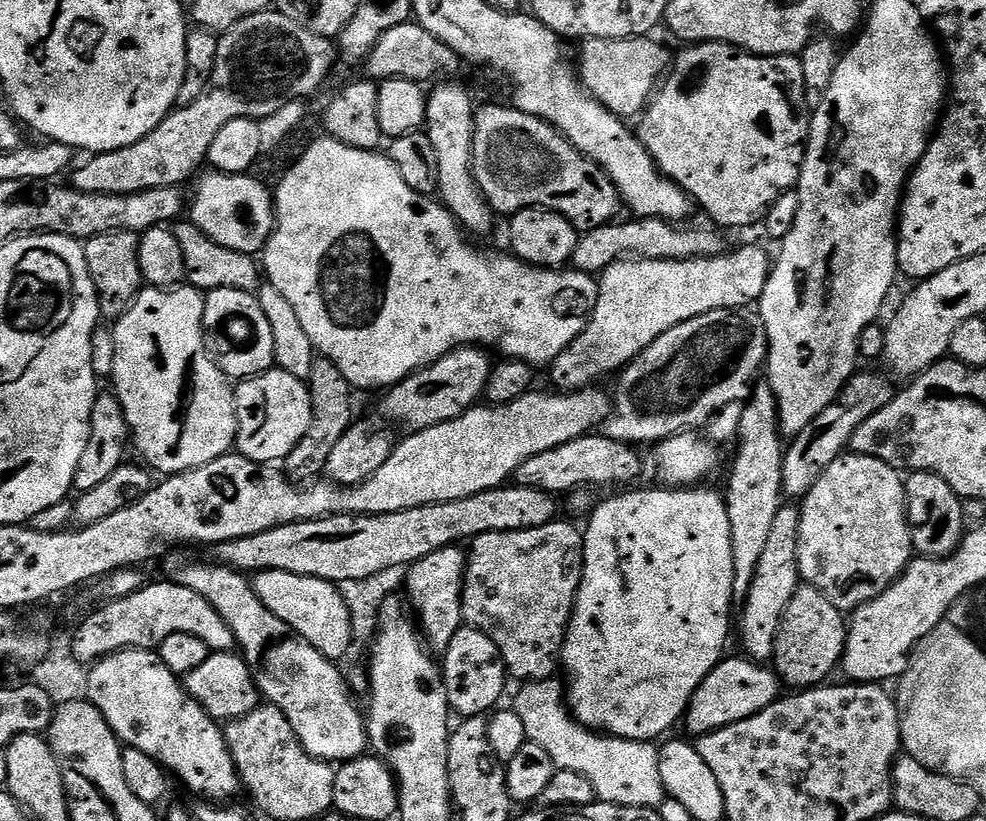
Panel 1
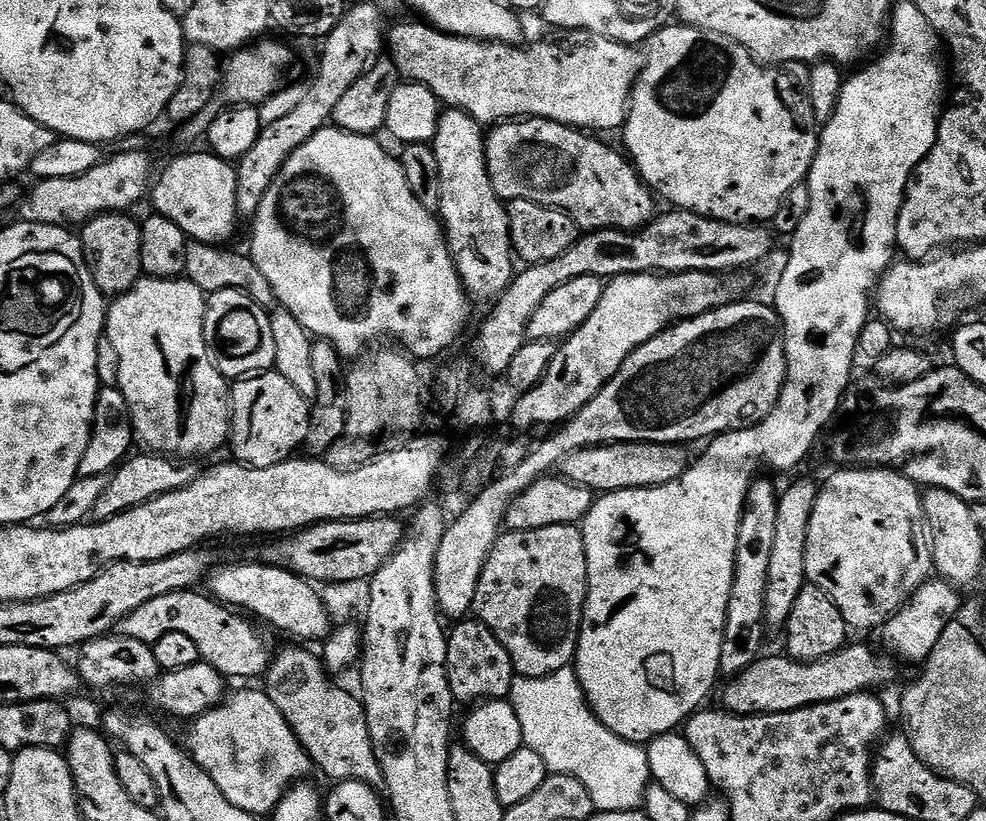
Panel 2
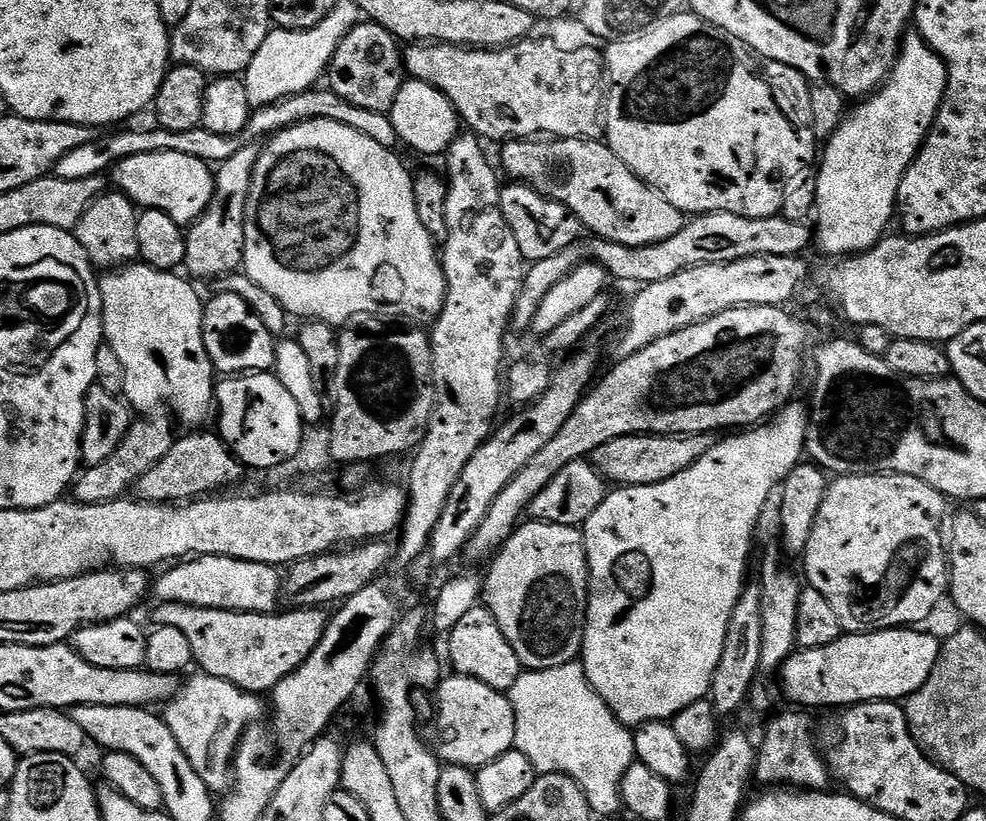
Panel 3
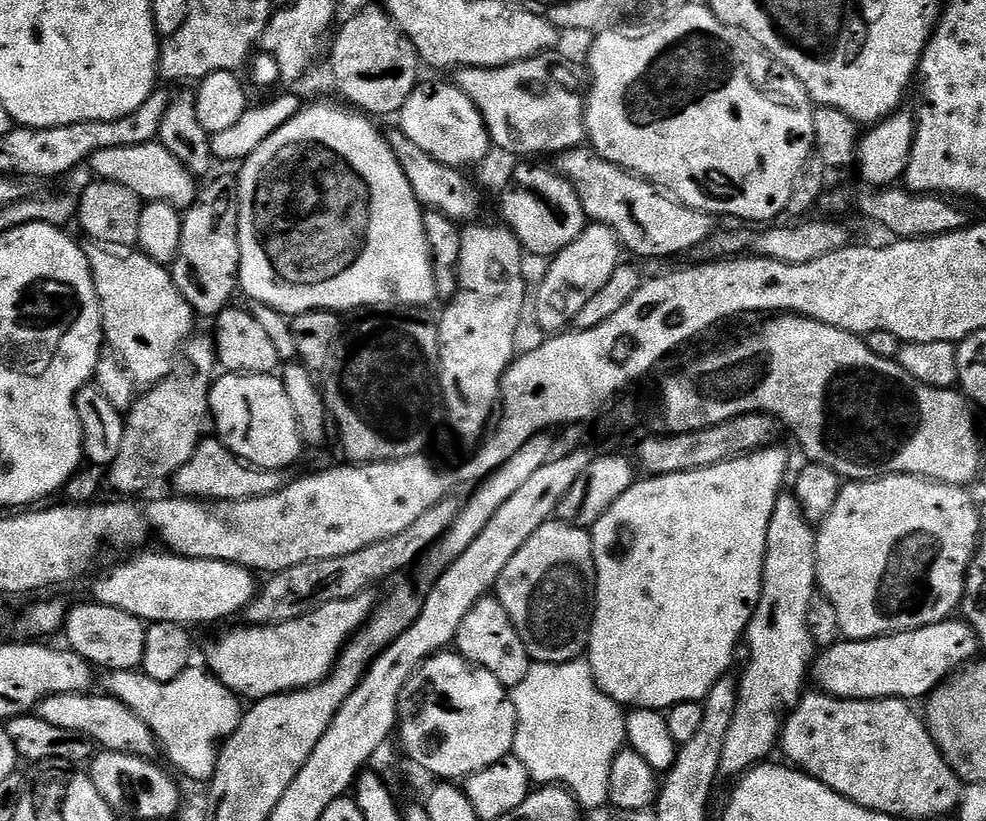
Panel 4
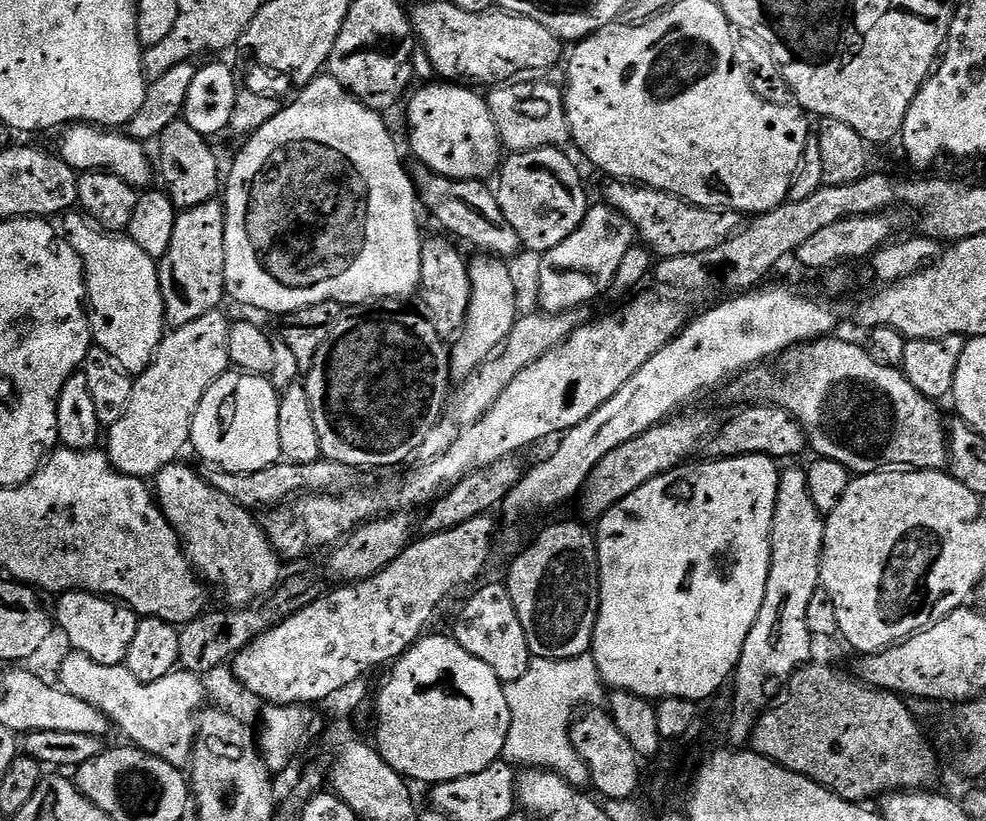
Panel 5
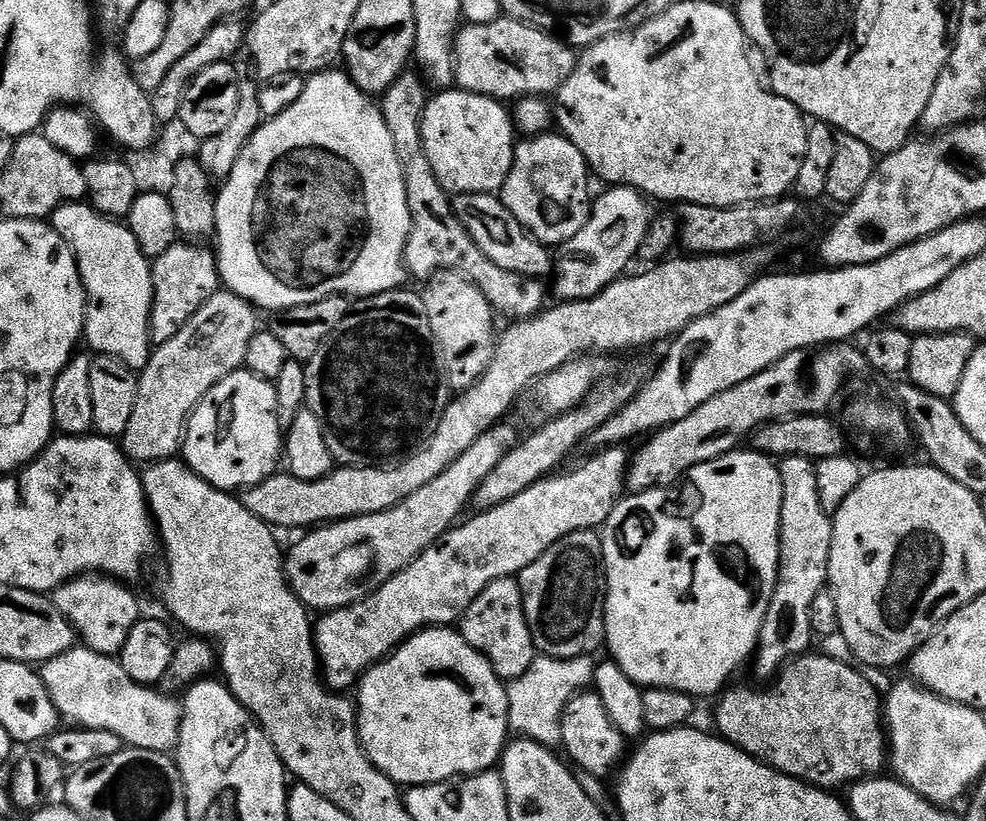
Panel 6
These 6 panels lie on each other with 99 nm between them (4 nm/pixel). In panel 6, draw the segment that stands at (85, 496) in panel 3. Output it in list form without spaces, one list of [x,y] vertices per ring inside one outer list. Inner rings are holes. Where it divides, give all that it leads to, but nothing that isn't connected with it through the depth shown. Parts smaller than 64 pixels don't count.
[[[221,290],[210,297],[170,338],[170,342],[159,345],[153,351],[148,364],[139,373],[136,385],[138,398],[134,398],[134,414],[130,414],[130,422],[122,437],[122,447],[128,459],[140,466],[156,463],[157,460],[171,460],[181,451],[184,442],[184,429],[188,426],[188,417],[193,410],[210,394],[210,390],[218,382],[222,382],[232,372],[241,371],[245,367],[246,350],[250,346],[250,338],[258,331],[256,324],[257,309],[249,300],[242,299],[238,294]]]

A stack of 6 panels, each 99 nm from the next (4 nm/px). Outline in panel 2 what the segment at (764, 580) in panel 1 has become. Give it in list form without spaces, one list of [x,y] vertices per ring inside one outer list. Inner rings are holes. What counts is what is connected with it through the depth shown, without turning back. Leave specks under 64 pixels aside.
[[[796,480],[788,489],[778,496],[778,522],[774,529],[774,551],[770,557],[770,575],[766,578],[766,610],[764,623],[769,629],[783,629],[790,618],[790,610],[794,610],[794,602],[798,602],[798,594],[806,586],[806,538],[810,534],[810,514],[814,514],[814,502],[818,502],[820,484],[812,480]]]

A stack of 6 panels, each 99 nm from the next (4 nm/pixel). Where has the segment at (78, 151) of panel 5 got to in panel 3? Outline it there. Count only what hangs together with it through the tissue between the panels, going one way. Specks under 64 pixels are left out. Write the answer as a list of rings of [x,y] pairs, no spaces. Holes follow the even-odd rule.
[[[155,152],[138,154],[138,158],[126,158],[115,165],[115,187],[141,209],[153,208],[170,214],[174,222],[190,226],[210,206],[216,189],[213,169],[204,160],[190,158],[190,154],[177,152]]]

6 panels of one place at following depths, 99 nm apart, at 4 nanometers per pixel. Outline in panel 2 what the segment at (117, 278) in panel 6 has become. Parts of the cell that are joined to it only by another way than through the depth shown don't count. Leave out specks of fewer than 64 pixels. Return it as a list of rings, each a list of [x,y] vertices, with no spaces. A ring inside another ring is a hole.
[[[141,278],[136,285],[124,296],[115,297],[106,308],[106,338],[114,342],[114,350],[118,354],[118,374],[120,378],[119,390],[126,398],[128,409],[132,415],[132,427],[137,441],[144,443],[145,449],[169,458],[196,458],[192,456],[208,456],[220,447],[227,445],[230,440],[230,384],[229,381],[216,369],[208,353],[204,341],[204,306],[206,294],[194,286],[186,278],[175,280],[153,280]]]

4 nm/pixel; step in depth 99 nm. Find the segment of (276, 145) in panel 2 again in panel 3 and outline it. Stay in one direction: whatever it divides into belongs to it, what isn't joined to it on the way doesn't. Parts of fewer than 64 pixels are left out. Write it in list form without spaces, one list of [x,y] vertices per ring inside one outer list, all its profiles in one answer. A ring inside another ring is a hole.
[[[241,143],[240,149],[215,169],[216,189],[210,206],[190,225],[186,232],[186,258],[183,267],[188,268],[187,275],[193,281],[212,280],[216,282],[222,276],[232,275],[243,265],[244,243],[246,242],[246,206],[250,198],[252,175],[258,166],[261,151],[259,143]]]

